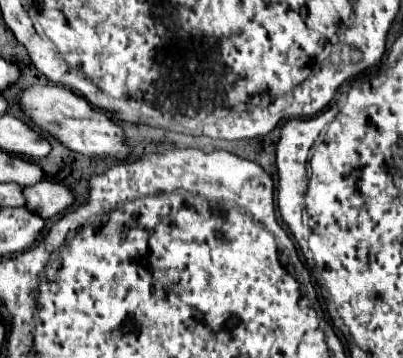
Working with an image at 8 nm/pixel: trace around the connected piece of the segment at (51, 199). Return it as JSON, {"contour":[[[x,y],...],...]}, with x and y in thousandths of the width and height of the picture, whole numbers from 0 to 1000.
{"contour":[[[102,506],[57,522],[57,545],[62,545],[62,578],[107,612],[146,601],[181,567],[181,534],[132,506]]]}

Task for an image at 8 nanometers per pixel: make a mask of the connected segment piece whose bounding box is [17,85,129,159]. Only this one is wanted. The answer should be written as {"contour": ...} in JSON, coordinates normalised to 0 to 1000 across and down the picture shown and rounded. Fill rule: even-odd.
{"contour":[[[77,237],[47,260],[42,293],[72,344],[117,377],[136,383],[166,416],[206,433],[246,439],[295,439],[320,433],[320,411],[305,399],[305,360],[280,344],[261,316],[236,310],[206,271],[146,237]]]}

